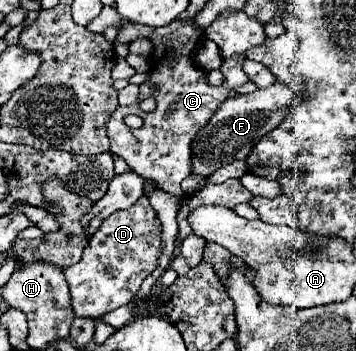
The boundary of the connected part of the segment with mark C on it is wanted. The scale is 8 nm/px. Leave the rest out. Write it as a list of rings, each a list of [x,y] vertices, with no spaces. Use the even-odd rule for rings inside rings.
[[[176,20],[160,28],[148,28],[142,24],[122,24],[116,40],[128,40],[128,36],[144,36],[148,40],[154,40],[156,46],[154,56],[164,56],[164,58],[158,58],[154,62],[152,76],[148,78],[148,82],[140,86],[138,102],[130,106],[118,106],[118,110],[114,110],[114,114],[110,116],[108,120],[110,152],[124,158],[126,164],[144,180],[152,180],[162,190],[180,198],[184,196],[180,182],[192,174],[192,138],[206,126],[214,110],[228,98],[230,92],[220,86],[216,88],[208,86],[206,72],[194,64],[192,54],[204,32],[196,30],[192,26],[192,20]],[[146,98],[156,100],[154,112],[146,114],[140,110],[140,102]],[[126,114],[142,116],[144,120],[142,128],[130,130],[122,122]]]

